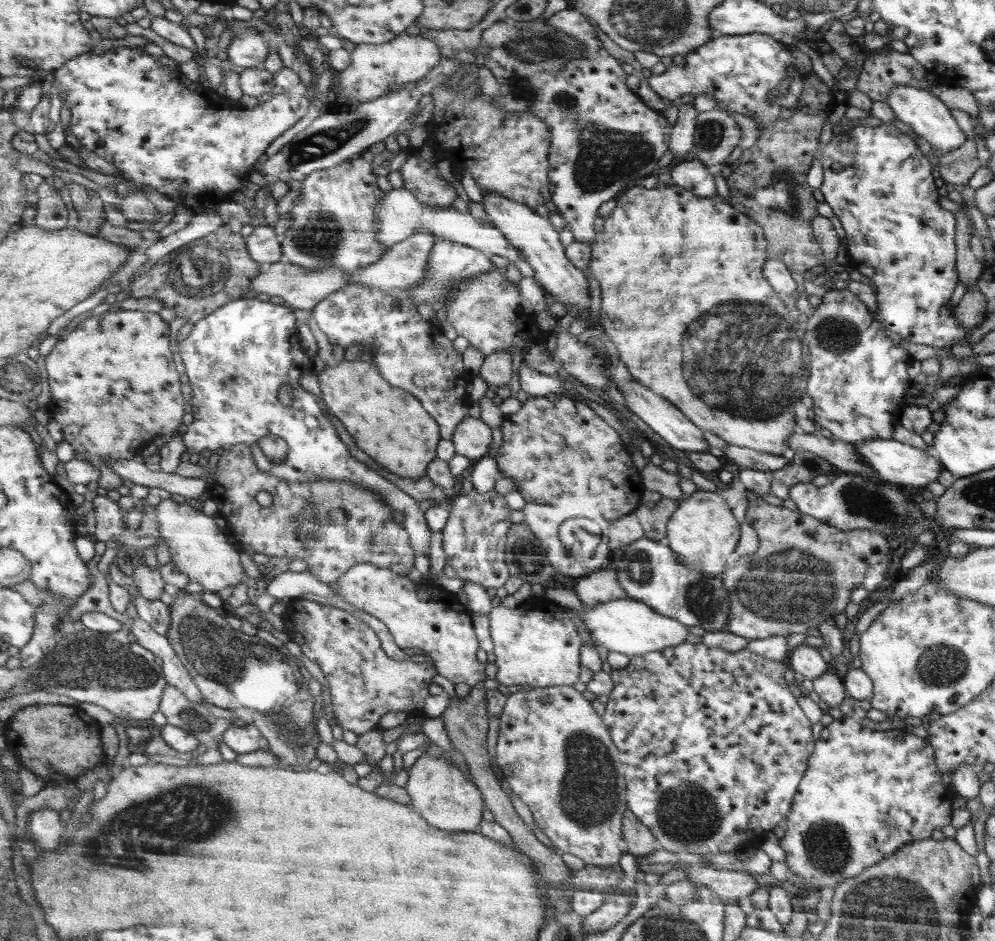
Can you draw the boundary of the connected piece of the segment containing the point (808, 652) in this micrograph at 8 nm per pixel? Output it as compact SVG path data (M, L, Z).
M807 644L792 649L788 654L790 669L808 680L820 678L832 669L832 665L823 660L819 651L819 649L812 648Z

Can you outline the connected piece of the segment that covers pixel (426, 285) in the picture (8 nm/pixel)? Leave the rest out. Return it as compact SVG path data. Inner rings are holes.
M436 238L433 248L430 251L428 262L430 279L405 292L411 296L411 301L415 305L427 302L432 305L435 311L441 307L448 308L444 302L449 301L449 296L453 293L458 283L466 282L466 280L480 277L481 274L492 273L493 270L496 270L496 266L492 264L489 256L485 255L483 251L476 250L471 246L464 246L438 238Z

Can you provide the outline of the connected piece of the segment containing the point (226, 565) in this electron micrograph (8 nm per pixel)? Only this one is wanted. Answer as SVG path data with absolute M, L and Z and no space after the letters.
M163 500L156 506L161 533L172 551L173 563L191 580L201 583L205 591L219 593L226 586L235 586L244 580L244 570L238 560L238 552L228 544L228 524L217 515L208 516L202 506Z

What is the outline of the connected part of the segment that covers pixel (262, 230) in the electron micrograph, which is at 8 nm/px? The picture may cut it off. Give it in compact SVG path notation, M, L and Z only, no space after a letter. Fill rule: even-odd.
M270 224L254 227L252 234L245 238L248 254L255 262L265 266L282 260L281 237L274 233Z

